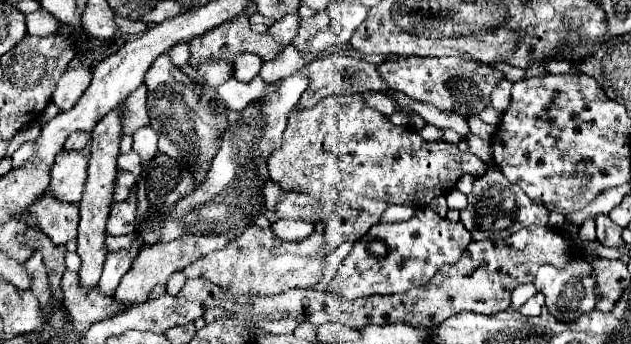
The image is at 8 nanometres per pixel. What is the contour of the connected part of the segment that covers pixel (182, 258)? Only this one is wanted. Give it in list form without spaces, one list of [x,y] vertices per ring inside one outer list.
[[[183,235],[175,241],[169,241],[169,243],[155,243],[155,245],[147,245],[139,251],[137,259],[133,261],[133,267],[125,273],[125,277],[121,279],[121,285],[117,287],[117,293],[115,297],[119,301],[127,301],[127,303],[143,303],[147,299],[147,295],[151,293],[151,289],[155,285],[165,285],[171,277],[171,273],[175,271],[183,271],[187,265],[191,265],[193,261],[201,259],[203,255],[211,253],[211,251],[217,251],[217,249],[223,249],[227,245],[229,237],[201,237],[201,235]]]

